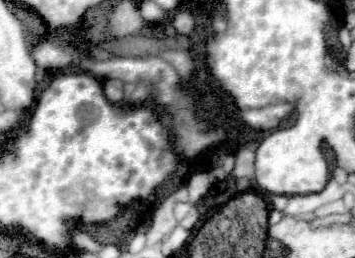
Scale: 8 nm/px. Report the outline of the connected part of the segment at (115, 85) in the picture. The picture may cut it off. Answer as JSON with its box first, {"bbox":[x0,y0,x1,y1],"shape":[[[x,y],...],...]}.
{"bbox":[103,80,123,104],"shape":[[[105,80],[103,90],[105,90],[105,96],[111,104],[123,102],[123,82],[121,80]]]}

